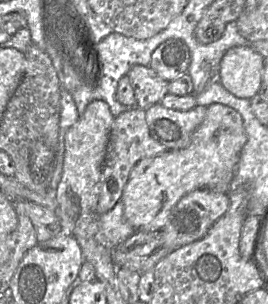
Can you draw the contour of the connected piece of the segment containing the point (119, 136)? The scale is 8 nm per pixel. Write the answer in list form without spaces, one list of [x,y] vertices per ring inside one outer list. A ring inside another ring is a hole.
[[[131,107],[113,120],[100,177],[100,193],[96,206],[98,215],[110,211],[121,199],[130,171],[142,159],[153,157],[168,150],[155,140],[146,123],[145,109]]]

